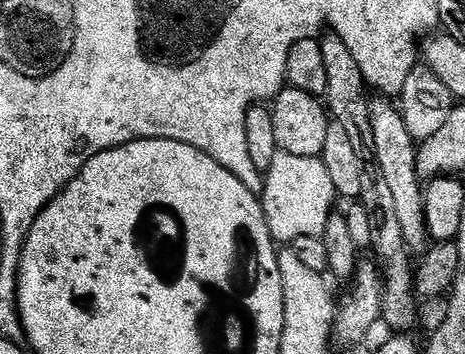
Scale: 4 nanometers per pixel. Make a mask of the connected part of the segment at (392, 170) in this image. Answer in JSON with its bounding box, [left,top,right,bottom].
[370,96,431,256]

